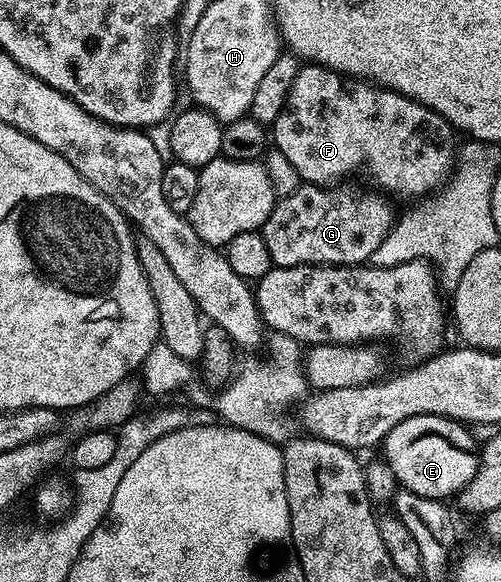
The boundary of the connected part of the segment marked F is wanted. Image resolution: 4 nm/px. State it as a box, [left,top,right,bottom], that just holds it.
[272,62,456,196]

